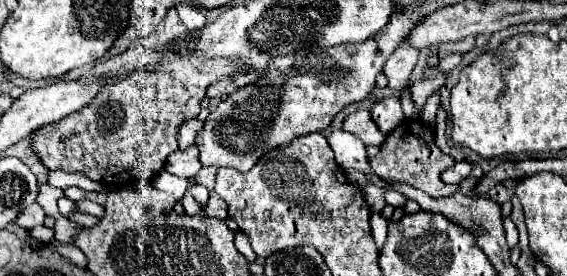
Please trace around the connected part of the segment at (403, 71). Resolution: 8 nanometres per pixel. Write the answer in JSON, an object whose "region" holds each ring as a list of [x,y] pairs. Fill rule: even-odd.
{"region":[[[402,43],[398,49],[394,49],[394,53],[390,55],[390,59],[384,65],[384,75],[388,77],[390,89],[402,91],[406,87],[406,81],[418,63],[418,53],[420,53],[420,49],[410,47],[406,43]]]}

